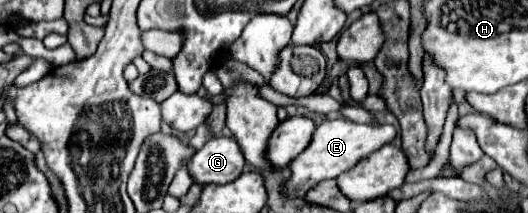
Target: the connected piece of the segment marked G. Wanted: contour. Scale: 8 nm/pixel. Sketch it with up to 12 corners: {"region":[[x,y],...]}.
{"region":[[233,137],[209,139],[187,163],[199,185],[229,183],[245,157]]}

